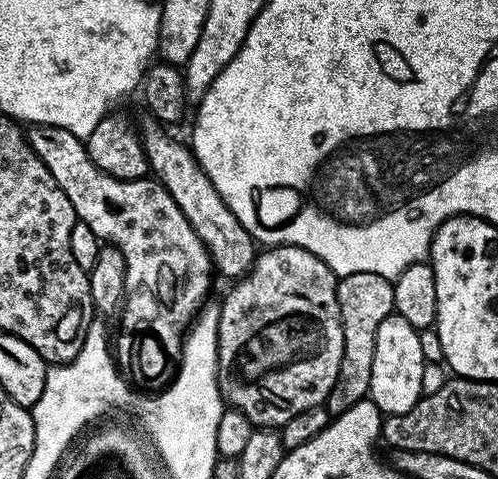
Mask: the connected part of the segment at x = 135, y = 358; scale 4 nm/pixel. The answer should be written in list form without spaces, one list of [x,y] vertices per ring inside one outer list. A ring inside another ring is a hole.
[[[31,125],[26,130],[26,138],[44,168],[52,172],[52,180],[56,180],[64,196],[72,200],[75,219],[88,224],[88,228],[92,228],[92,232],[96,232],[96,236],[103,243],[120,248],[126,269],[126,301],[120,319],[122,318],[122,326],[126,331],[119,336],[118,346],[116,342],[116,365],[119,371],[128,375],[129,381],[135,387],[138,385],[140,389],[146,390],[142,392],[161,391],[171,381],[182,357],[184,335],[192,319],[207,301],[212,261],[206,246],[200,236],[196,236],[192,224],[188,224],[184,212],[180,212],[176,200],[172,200],[172,196],[162,187],[161,182],[149,177],[120,180],[108,176],[100,168],[96,168],[96,164],[92,164],[85,141],[72,136],[72,132],[64,128]]]

